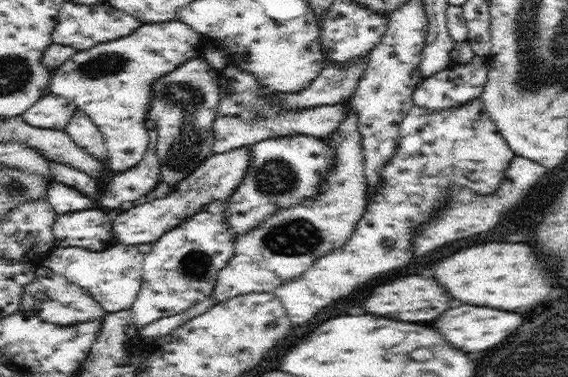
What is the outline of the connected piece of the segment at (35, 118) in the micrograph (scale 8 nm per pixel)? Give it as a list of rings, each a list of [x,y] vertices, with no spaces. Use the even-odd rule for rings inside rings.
[[[49,94],[47,98],[41,98],[27,114],[21,118],[37,128],[47,128],[47,130],[67,130],[71,120],[77,114],[77,104],[71,102],[69,98],[61,98],[55,94]]]

